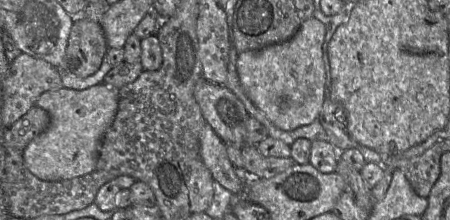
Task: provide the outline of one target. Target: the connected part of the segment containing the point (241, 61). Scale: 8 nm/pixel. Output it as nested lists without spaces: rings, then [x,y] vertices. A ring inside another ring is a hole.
[[[313,16],[304,21],[289,40],[238,54],[236,70],[245,94],[279,129],[292,131],[312,123],[319,116],[325,99],[326,74],[322,51],[325,34],[325,25]]]

